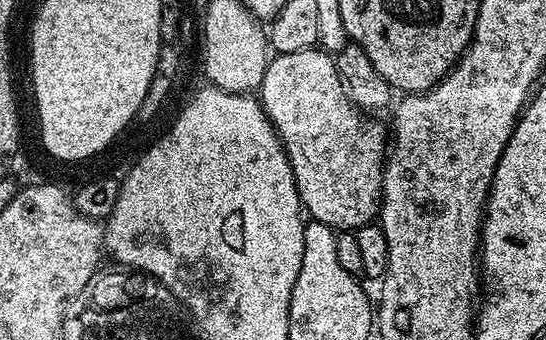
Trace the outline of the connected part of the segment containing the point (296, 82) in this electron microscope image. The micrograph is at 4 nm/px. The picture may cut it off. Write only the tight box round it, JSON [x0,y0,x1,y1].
[259,49,387,229]

